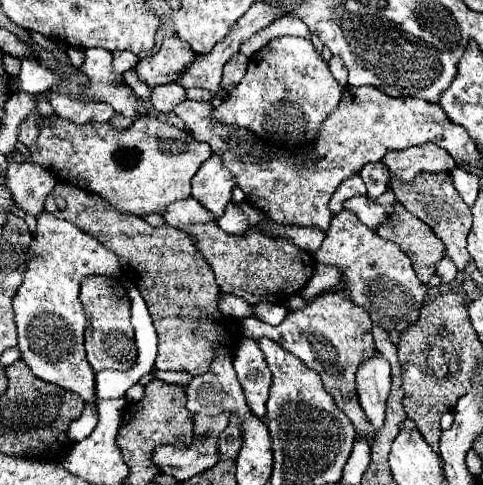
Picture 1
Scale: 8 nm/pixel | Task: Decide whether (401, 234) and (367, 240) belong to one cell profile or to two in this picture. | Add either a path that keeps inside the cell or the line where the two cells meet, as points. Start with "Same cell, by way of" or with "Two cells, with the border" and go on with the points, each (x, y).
Two cells, with the border (376, 230), (376, 233), (382, 239), (387, 239), (400, 246), (400, 249), (410, 257), (418, 279), (421, 279), (422, 283), (429, 284)

